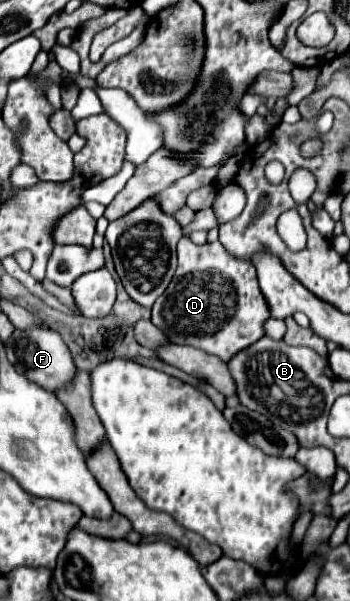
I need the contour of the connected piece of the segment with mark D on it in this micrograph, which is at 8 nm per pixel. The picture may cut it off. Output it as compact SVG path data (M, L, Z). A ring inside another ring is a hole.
M188 236L178 242L178 268L166 292L152 306L152 324L158 326L174 344L188 344L228 362L236 352L248 348L264 336L264 322L270 318L270 308L260 292L256 270L250 260L230 256L220 242L196 246Z

